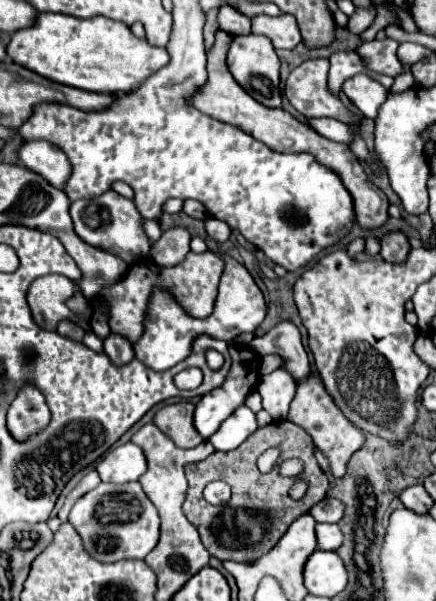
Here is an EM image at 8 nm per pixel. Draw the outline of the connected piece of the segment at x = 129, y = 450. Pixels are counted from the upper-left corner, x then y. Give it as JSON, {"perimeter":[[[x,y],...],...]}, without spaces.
{"perimeter":[[[128,442],[110,450],[96,466],[102,482],[126,484],[138,480],[146,472],[146,458],[140,446]]]}

